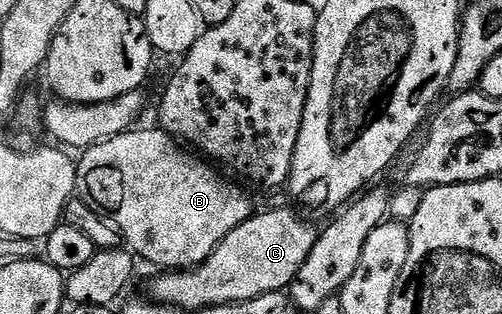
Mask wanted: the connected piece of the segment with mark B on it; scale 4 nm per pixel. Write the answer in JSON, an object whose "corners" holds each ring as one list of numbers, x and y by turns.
{"corners":[[145,128,142,132,130,130,104,140,102,144,84,149,80,153,81,160,76,161,77,192,80,199,91,206,91,210,95,210,117,228,120,239,140,259,142,256,147,263,154,264,157,270,197,268,215,251,219,242,231,234,231,230,254,215,255,207,249,201,250,193,240,183,237,185,224,180,220,176,222,173,212,163,186,150,166,132,153,128]]}

